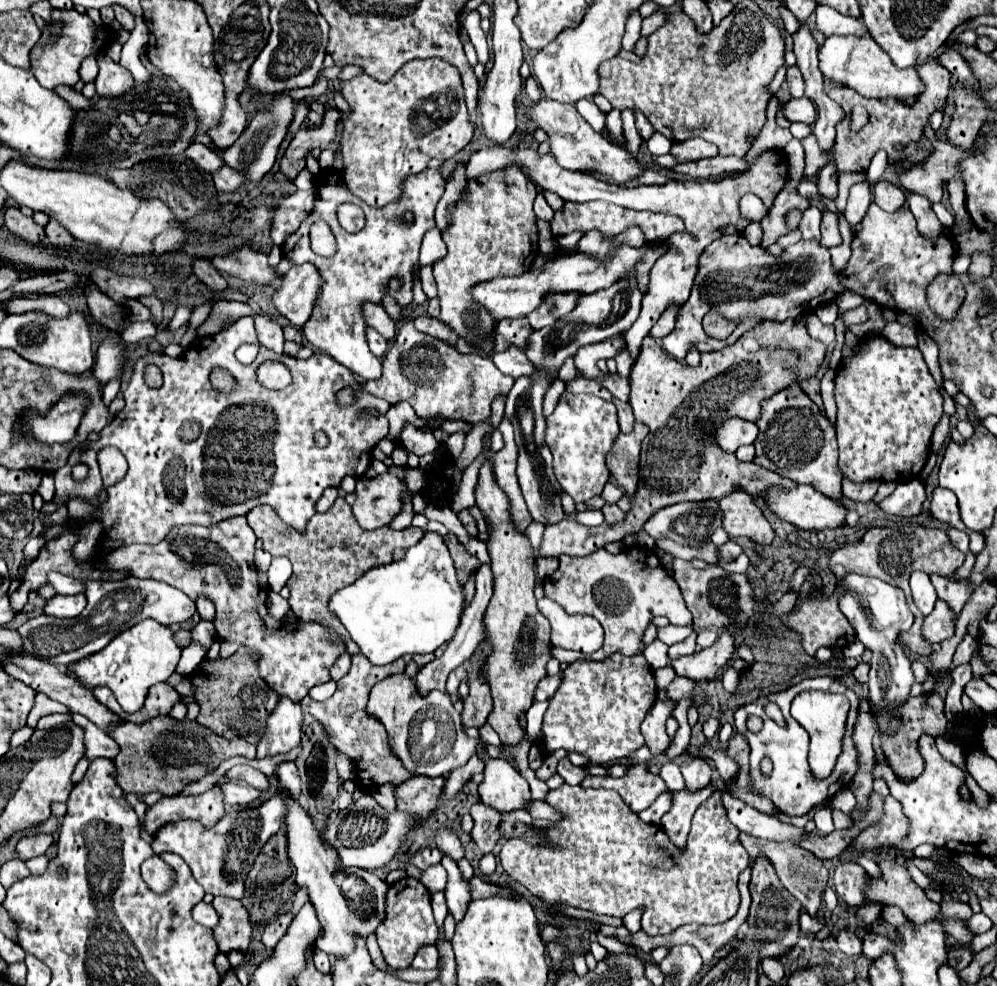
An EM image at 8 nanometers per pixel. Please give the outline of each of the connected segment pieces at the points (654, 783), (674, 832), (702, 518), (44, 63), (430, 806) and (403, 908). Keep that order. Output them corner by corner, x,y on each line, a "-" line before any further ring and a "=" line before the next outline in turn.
635,764
623,778
587,776
583,787
611,788
619,792
619,796
623,796
623,802
635,814
649,808
657,800
657,796
667,792
667,786
661,780
661,776
651,774
647,764
=
707,786
699,792
687,792
687,790
681,790
681,792
673,792
673,798
671,798
671,808
667,814
663,814
661,818
661,828
671,836
671,840
683,848
685,840
687,840
687,834
689,834
689,826
691,826
691,818
697,810
697,806
707,800
707,796
713,792
713,788
717,786
=
701,500
701,502
681,502
675,506
667,506
655,512
643,526
643,530
653,538
671,538
677,544
685,546
705,546
711,542
711,534
715,528
723,524
723,512
717,500
=
55,10
51,20
63,20
63,32
55,44
47,44
47,40
39,40
35,44
35,50
31,54
31,72
45,88
55,88
57,84
75,86
83,58
93,52
95,24
87,14
79,14
77,10
=
413,776
397,788
397,808
427,818
435,810
439,788
443,788
443,778
425,780
423,776
=
403,878
395,882
387,892
387,918
377,928
379,948
385,956
385,962
395,970
409,968
419,946
435,944
437,936
439,936
439,928
433,920
429,890
415,878

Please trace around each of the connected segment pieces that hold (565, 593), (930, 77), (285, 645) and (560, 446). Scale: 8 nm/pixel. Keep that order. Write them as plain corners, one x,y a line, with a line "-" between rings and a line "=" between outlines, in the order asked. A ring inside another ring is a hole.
629,546
619,554
597,550
587,556
559,556
557,572
545,580
545,596
565,608
565,612
589,614
603,624
605,642
593,654
577,654
573,650
551,648
559,662
575,660
605,660
615,652
623,656
643,654
643,634
655,616
667,616
675,626
691,624
691,612
685,606
677,582
667,574
657,556
643,546
=
927,62
927,64
921,64
917,68
917,72
919,72
919,76
921,76
921,80
925,84
925,92
913,104
905,104
905,102
893,100
893,98
871,100
871,98
859,96
857,92
849,92
849,96
845,96
841,100
839,88
831,88
827,92
829,98
833,98
839,104
841,102
849,104
845,108
861,104
869,112
869,122
859,132
853,132
851,124
845,124
845,120
841,124
837,124
837,138
835,138
835,144
833,144
833,148
829,152
819,148
819,142
817,142
815,134
809,134
807,138
803,138
801,140
801,144
805,148
805,168
803,168
803,174
805,176
815,176
829,160
835,162
839,172
865,172
869,168
871,158
879,150
885,150
889,154
889,164
899,162
903,158
903,150
897,150
895,146
897,144
907,146
909,142
917,142
923,136
923,128
925,128
929,116
935,110
941,110
941,108
947,106
947,94
949,94
949,82
951,82
951,74
947,72
947,68
943,68
939,62
=
245,516
227,518
219,524
211,526
183,526
173,528
167,538
155,546
127,546
117,548
101,558
109,570
127,570
129,576
135,578
153,578
161,580
165,584
171,584
179,590
183,590
191,600
197,600
199,596
209,598
215,604
217,616
215,616
215,630
217,640
221,644
221,658
229,658
233,652
237,652
239,646
253,648
261,652
259,660
259,672
267,680
267,684
279,692
281,696
287,696
295,704
299,704
307,692
323,682
331,680
331,666
335,660
345,654
345,644
339,634
331,632
319,622
291,622
291,620
275,620
267,610
267,578
265,574
257,572
253,564
253,552
255,552
255,534
249,528
-
171,538
207,538
221,546
227,554
233,556
233,562
239,568
239,580
237,586
231,586
225,570
219,564
209,564
201,568
189,568
185,560
175,552
177,544
171,546
=
563,392
555,412
547,418
545,442
553,454
553,468
561,488
575,500
585,502
603,492
609,480
605,456
619,436
617,408
613,402
605,402
591,394
569,394

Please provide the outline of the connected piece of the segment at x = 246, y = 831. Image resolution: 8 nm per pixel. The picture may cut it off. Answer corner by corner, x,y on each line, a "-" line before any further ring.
281,762
277,768
279,782
283,784
279,792
275,792
269,800
261,802
255,808
233,808
223,814
223,818
213,826
205,828
197,820
179,820
175,824
165,824
157,830
151,846
155,852
173,852
179,854
191,868
195,880
203,886
207,894
227,896
241,900
245,894
245,878
259,856
265,842
277,834
287,816
287,798
299,800
301,796
301,778
295,762

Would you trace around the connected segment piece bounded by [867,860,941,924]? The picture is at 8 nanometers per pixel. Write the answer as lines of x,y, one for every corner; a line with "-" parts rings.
885,860
879,864
879,868
883,872
881,880
873,880
871,888
867,890
867,898
871,902
899,906
915,924
927,924
939,916
941,906
927,898
925,890
915,884
905,866

